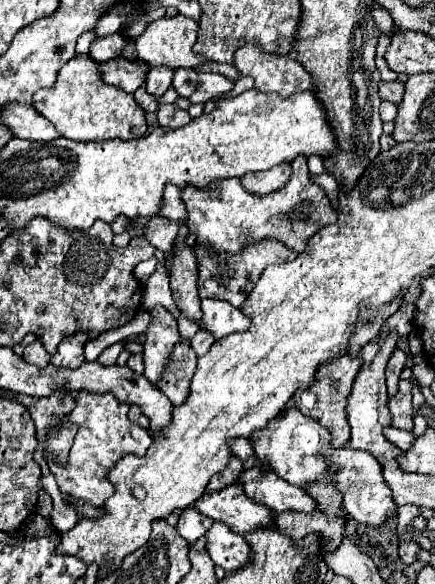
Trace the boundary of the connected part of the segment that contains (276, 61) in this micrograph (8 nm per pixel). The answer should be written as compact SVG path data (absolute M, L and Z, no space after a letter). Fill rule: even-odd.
M248 43L238 47L238 51L234 53L234 67L242 77L250 77L254 79L254 87L260 93L278 93L282 97L292 97L296 93L308 91L314 87L314 79L312 75L302 67L302 63L298 63L294 57L290 55L282 55L282 57L272 57L272 55L262 55L260 47L256 43Z

